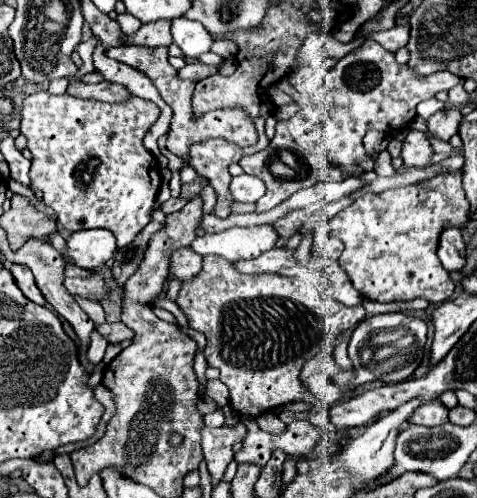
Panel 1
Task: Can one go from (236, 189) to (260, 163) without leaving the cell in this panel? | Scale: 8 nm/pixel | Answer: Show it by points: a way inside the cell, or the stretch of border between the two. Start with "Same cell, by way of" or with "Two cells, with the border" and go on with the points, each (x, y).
Two cells, with the border (245, 173), (257, 176), (257, 178), (260, 178), (265, 183), (265, 195), (256, 203)

